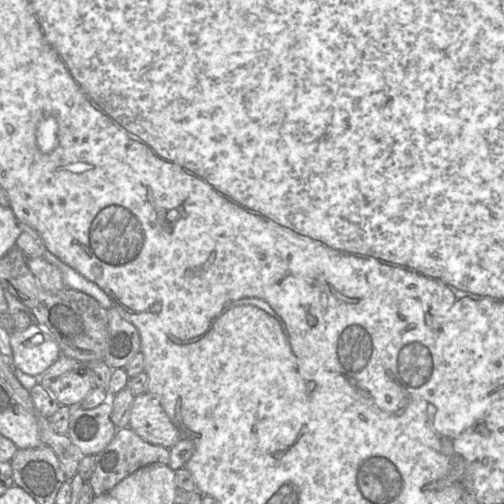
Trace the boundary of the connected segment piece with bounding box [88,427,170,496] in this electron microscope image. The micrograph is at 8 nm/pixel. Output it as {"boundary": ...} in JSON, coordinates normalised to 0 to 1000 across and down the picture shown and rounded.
{"boundary":[[[258,847],[232,851],[218,879],[187,903],[188,931],[175,958],[183,964],[188,984],[200,982],[280,927],[308,919],[327,923],[335,919],[335,913],[337,893],[333,889],[290,877]]]}

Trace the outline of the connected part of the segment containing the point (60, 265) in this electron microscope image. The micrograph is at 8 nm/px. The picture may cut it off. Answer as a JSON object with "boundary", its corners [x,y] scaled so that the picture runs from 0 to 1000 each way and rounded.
{"boundary":[[[91,494],[85,512],[121,538],[131,569],[167,579],[185,589],[210,613],[226,609],[224,595],[196,567],[173,554],[97,496]]]}

